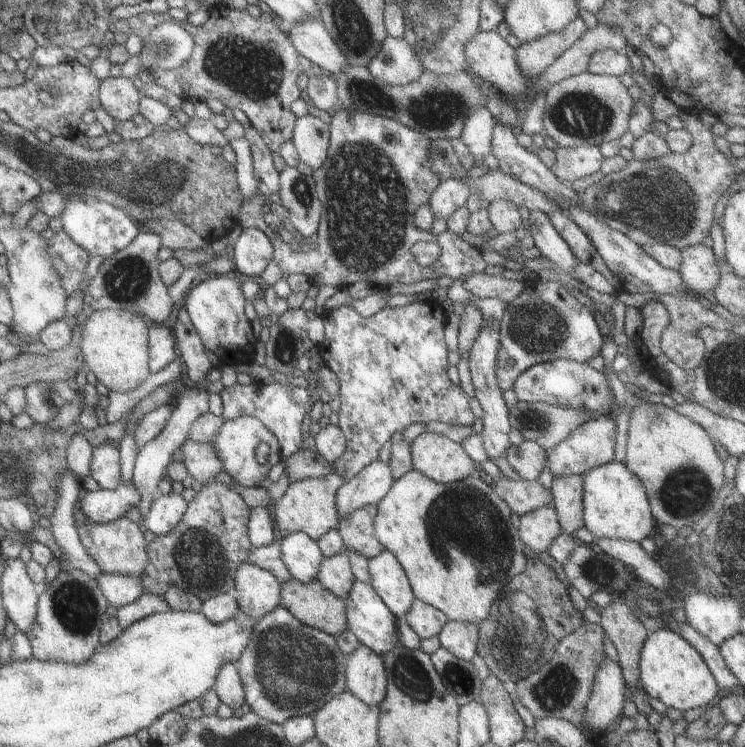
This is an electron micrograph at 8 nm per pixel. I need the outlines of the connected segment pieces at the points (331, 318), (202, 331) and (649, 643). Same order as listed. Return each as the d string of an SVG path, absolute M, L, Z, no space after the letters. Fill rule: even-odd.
M423 300L422 303L415 301L398 307L384 306L369 317L361 317L353 308L345 305L320 312L323 320L322 325L324 326L324 338L315 348L321 360L323 360L324 366L331 370L331 372L335 374L335 378L337 378L337 395L339 395L340 400L339 408L337 408L337 426L342 430L342 433L347 439L345 450L330 464L331 470L334 473L339 474L339 476L342 476L345 480L350 479L354 474L357 474L361 468L367 466L367 464L377 458L377 451L392 438L394 432L402 432L407 426L414 422L426 424L433 420L433 422L444 422L445 424L452 424L453 426L465 426L473 422L473 414L467 405L469 404L470 397L467 396L459 385L451 383L445 374L446 368L449 365L446 359L448 350L443 342L443 326L446 313L447 312L441 307L441 304L437 303L435 300Z
M216 275L196 286L188 287L183 294L181 304L190 323L197 331L202 345L217 356L221 365L234 364L240 368L247 364L253 355L255 342L258 340L253 336L250 322L243 313L245 301L234 275Z
M669 629L648 633L640 650L638 669L638 680L647 695L682 712L705 704L709 706L713 697L719 694L717 683L698 651Z

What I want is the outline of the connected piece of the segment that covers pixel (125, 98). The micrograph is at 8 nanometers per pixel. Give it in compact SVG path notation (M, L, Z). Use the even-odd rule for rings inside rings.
M107 76L98 84L100 107L113 119L125 120L137 113L141 97L127 77Z

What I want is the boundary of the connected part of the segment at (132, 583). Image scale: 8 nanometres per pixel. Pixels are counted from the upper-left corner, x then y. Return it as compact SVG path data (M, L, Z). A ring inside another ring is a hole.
M100 572L96 581L107 601L106 606L115 606L117 609L133 602L142 593L142 580L139 575Z

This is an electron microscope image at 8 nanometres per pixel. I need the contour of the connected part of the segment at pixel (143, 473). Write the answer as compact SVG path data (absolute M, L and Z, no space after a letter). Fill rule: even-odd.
M200 385L188 389L185 388L179 398L177 398L170 417L166 420L165 426L161 429L161 432L148 443L145 443L138 448L132 470L132 483L135 490L139 493L139 500L137 501L136 507L140 518L138 527L141 531L145 530L145 515L147 514L151 503L158 495L156 486L165 476L164 472L166 466L172 460L171 455L180 447L180 444L187 439L186 434L191 423L198 416L208 412L208 396L209 390L206 389L206 386Z

